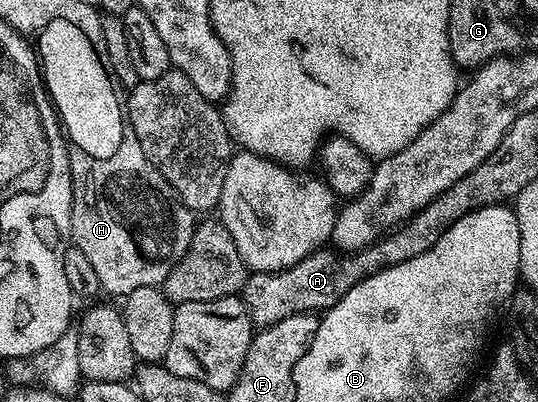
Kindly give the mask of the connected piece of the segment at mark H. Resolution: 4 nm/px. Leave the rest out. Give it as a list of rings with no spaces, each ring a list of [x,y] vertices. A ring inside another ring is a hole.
[[[56,17],[44,27],[36,37],[36,54],[42,68],[42,81],[50,95],[50,102],[58,113],[58,118],[68,136],[69,142],[77,149],[70,151],[70,176],[74,186],[72,197],[72,213],[70,214],[70,239],[73,246],[88,257],[96,277],[100,277],[100,285],[105,294],[124,297],[132,293],[132,289],[157,287],[172,273],[172,269],[184,257],[188,245],[192,241],[192,233],[196,226],[195,212],[190,211],[178,200],[178,195],[164,181],[164,177],[148,161],[148,157],[132,159],[122,165],[118,173],[100,173],[100,159],[112,157],[118,149],[126,149],[126,145],[134,145],[136,133],[132,125],[118,125],[128,118],[126,104],[120,104],[116,111],[98,111],[96,107],[96,81],[106,81],[112,74],[108,49],[104,49],[103,33],[96,33],[96,41],[90,37],[82,37],[82,33],[68,33],[70,27],[64,27],[62,33],[56,33]],[[110,135],[108,147],[104,147],[104,137]]]

